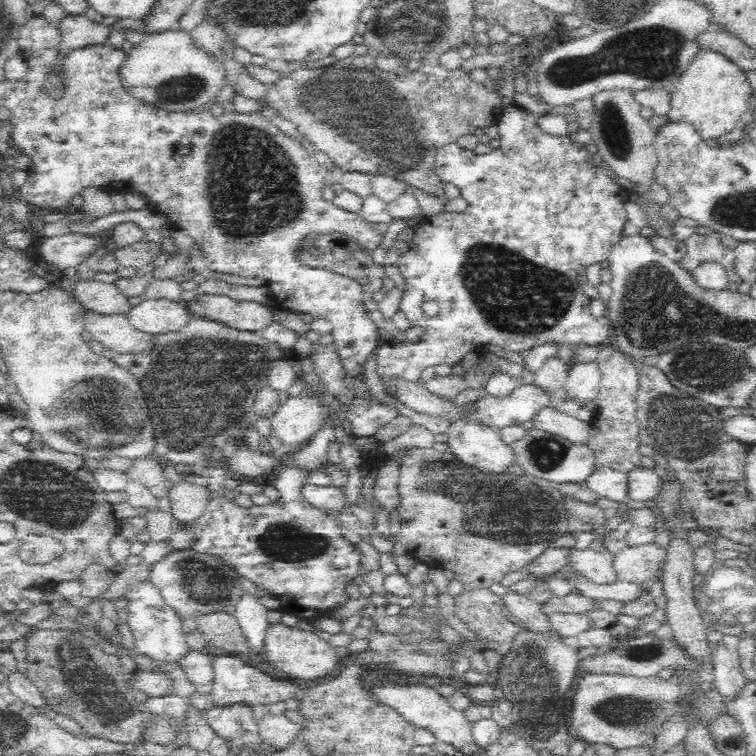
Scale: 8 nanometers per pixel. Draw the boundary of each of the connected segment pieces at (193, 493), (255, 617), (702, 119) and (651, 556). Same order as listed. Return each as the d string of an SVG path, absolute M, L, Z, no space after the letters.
M186 481L169 489L170 515L174 518L176 527L192 525L204 514L209 490L200 485Z
M248 594L235 607L236 612L234 612L233 616L247 638L251 652L255 656L260 656L261 660L264 660L261 655L261 649L262 640L264 640L264 630L269 624L267 622L268 610L258 604L258 601Z
M699 48L674 85L666 118L671 122L688 122L702 139L715 139L741 126L742 115L748 112L752 95L753 88L746 78L746 71L726 55Z
M653 542L624 548L613 556L613 570L622 580L648 585L652 577L659 573L666 550Z

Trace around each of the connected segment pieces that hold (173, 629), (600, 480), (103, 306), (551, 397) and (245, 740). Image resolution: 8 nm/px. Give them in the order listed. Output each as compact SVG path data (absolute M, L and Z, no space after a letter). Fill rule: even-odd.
M148 579L135 584L125 596L130 600L130 605L124 617L134 636L135 649L152 660L178 664L191 650L186 643L178 613L163 600L160 592L152 587Z
M601 466L595 467L584 483L588 489L604 499L604 504L630 506L633 501L629 498L627 478L627 473L622 470Z
M92 278L76 282L70 293L87 311L98 314L127 314L133 307L130 298L122 294L114 283Z
M550 357L536 372L529 375L528 378L536 387L540 387L546 393L546 407L558 409L562 401L566 398L565 384L567 372L570 365Z
M235 704L227 707L212 706L203 712L210 728L231 744L245 745L245 753L261 746L258 725L248 705Z

